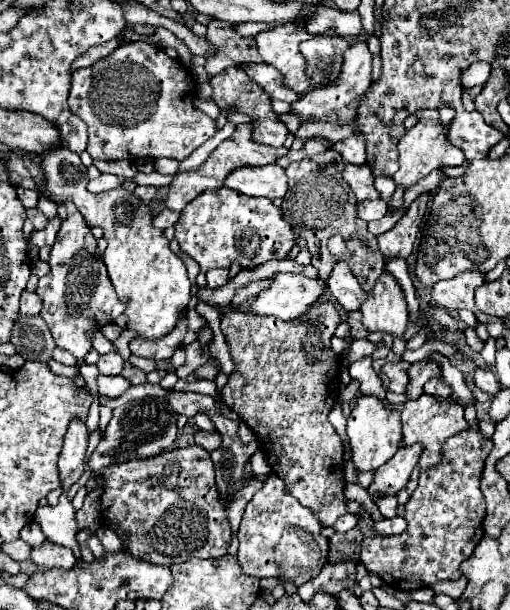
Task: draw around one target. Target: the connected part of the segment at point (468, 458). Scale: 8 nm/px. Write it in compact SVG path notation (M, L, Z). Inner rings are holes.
M432 354L430 358L438 360L442 366L442 378L452 386L452 396L460 402L466 402L466 420L472 424L464 434L456 434L446 440L442 448L442 460L436 466L420 470L418 488L406 502L404 520L408 522L404 534L398 538L378 538L370 534L372 518L362 508L358 526L364 532L360 560L366 564L370 574L378 574L382 582L394 590L414 592L428 588L440 580L458 580L462 576L460 564L474 552L484 530L482 520L486 514L484 496L478 484L484 460L492 450L492 440L484 440L478 432L478 420L474 410L474 396L464 384L464 376L458 368L450 366L448 358L442 354Z

